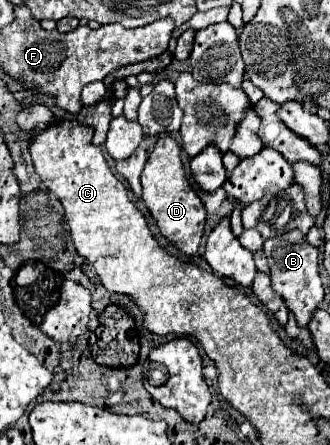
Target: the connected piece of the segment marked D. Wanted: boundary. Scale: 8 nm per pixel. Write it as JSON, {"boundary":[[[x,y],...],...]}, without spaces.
{"boundary":[[[170,135],[160,137],[154,151],[148,155],[146,167],[142,171],[142,201],[150,211],[150,215],[156,219],[158,229],[168,239],[168,243],[176,245],[188,257],[194,257],[198,253],[204,235],[206,209],[184,175],[184,167],[180,161],[180,147],[176,139]]]}

